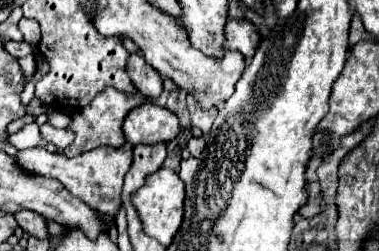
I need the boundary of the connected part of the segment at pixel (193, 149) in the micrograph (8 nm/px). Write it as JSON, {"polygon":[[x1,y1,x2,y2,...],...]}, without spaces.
{"polygon":[[190,139,188,141,188,145,184,147,184,151,182,151,182,157,184,159,188,159,188,155,190,157,200,157,200,153,202,153,202,149,204,149,204,139]]}

